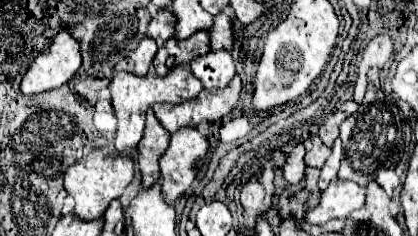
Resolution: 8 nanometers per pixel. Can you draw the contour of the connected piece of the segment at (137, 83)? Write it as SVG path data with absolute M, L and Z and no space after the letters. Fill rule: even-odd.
M181 64L181 66L175 66L167 76L159 76L155 70L151 70L151 74L145 74L145 76L117 72L111 78L109 90L111 90L111 100L113 100L113 110L119 120L115 148L117 148L117 154L123 154L125 150L137 146L137 142L141 140L143 126L145 126L145 112L149 106L159 104L159 102L167 102L167 104L187 102L191 98L197 98L203 86L201 86L201 80L197 80L193 72L189 70L189 64Z

